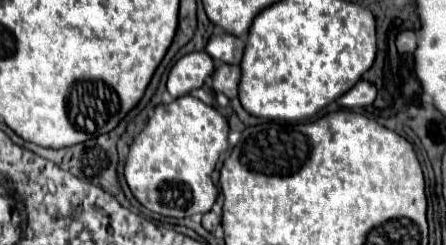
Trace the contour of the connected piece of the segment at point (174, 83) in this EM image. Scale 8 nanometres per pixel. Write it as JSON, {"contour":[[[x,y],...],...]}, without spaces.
{"contour":[[[194,51],[182,57],[168,75],[168,93],[178,99],[182,95],[188,95],[192,89],[200,89],[206,79],[214,73],[216,65],[214,59],[204,51]]]}

